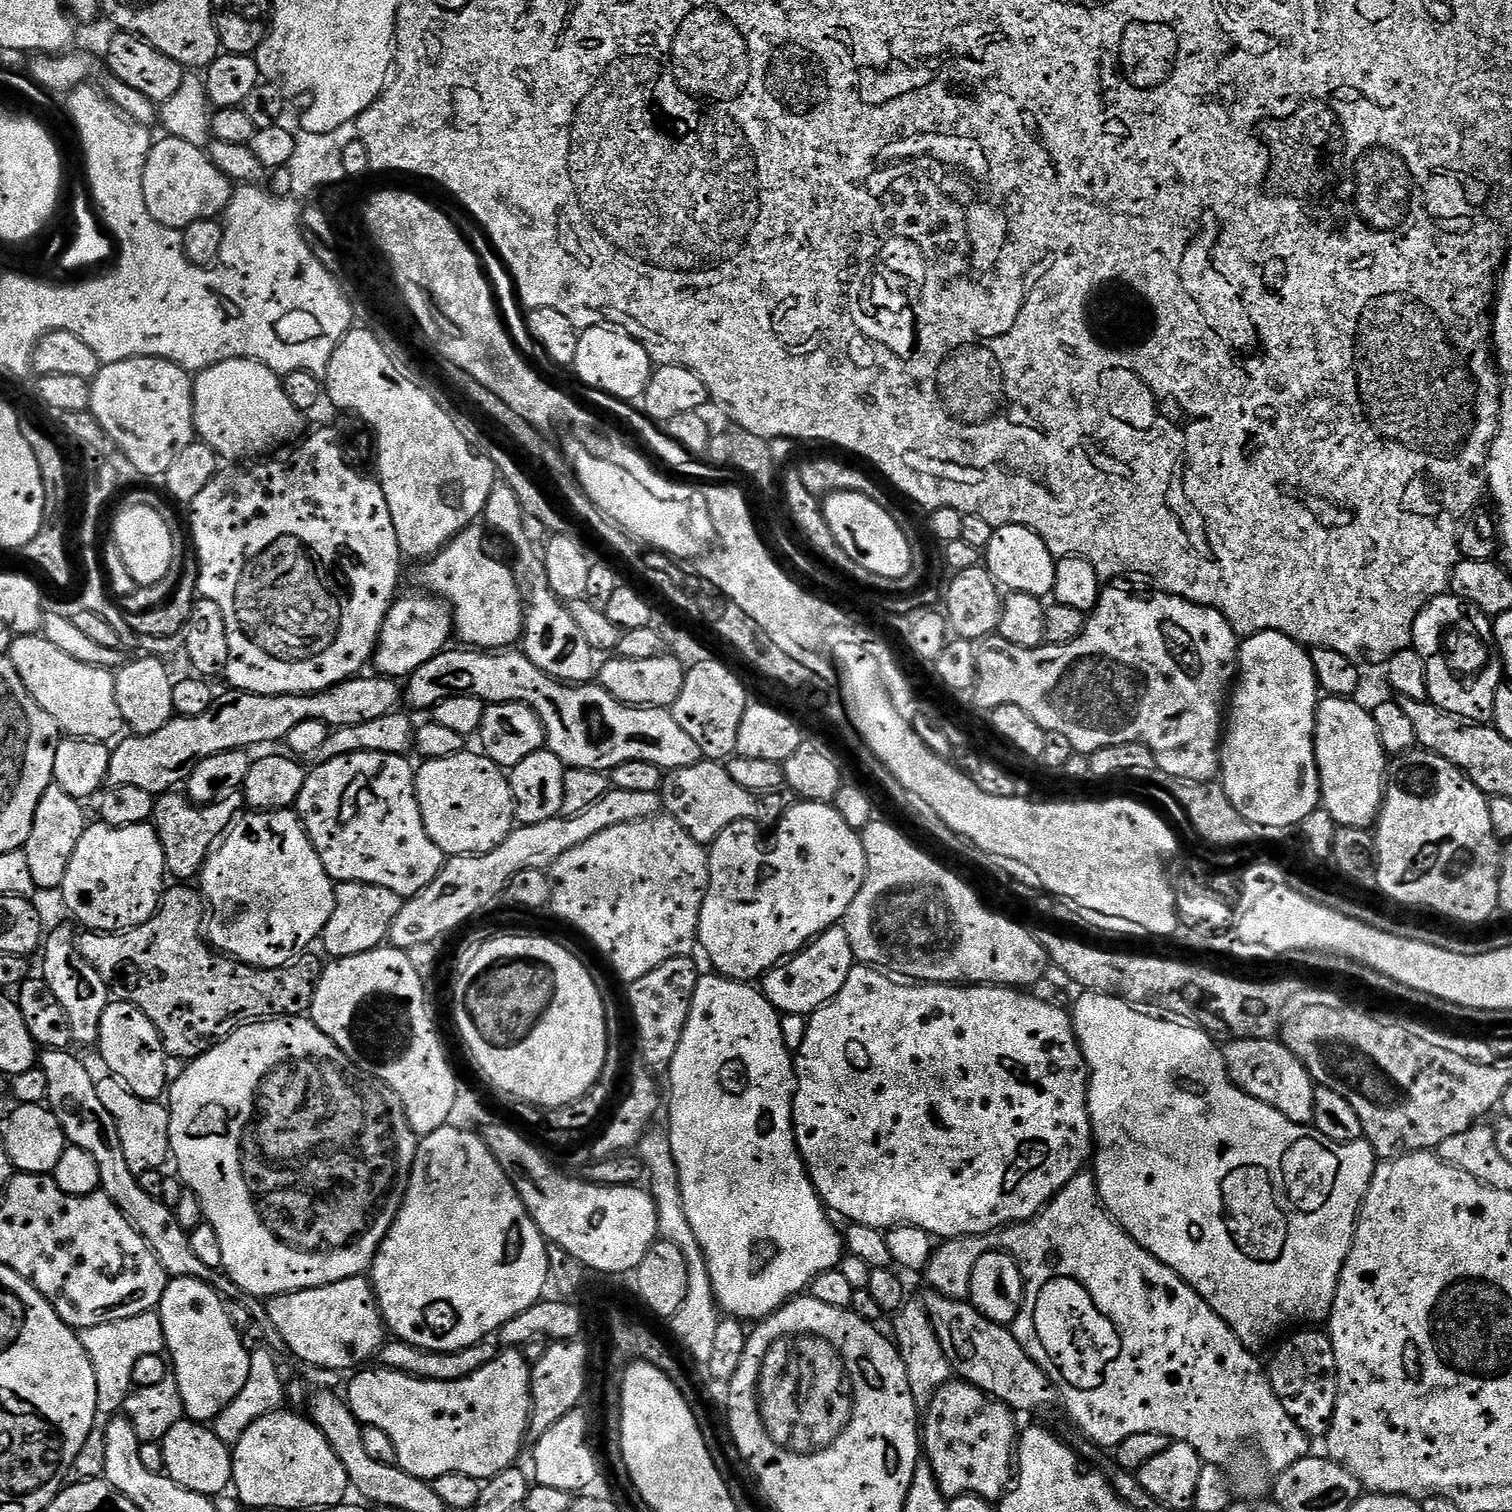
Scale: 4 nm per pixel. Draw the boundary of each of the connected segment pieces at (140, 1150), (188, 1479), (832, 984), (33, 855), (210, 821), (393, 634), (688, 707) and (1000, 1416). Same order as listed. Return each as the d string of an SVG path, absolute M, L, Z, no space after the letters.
M111 1074L105 1075L105 1077L105 1080L100 1078L96 1081L98 1098L102 1101L102 1106L106 1106L106 1110L110 1110L110 1118L114 1118L114 1122L117 1123L118 1135L122 1142L127 1165L137 1177L147 1172L161 1171L165 1167L163 1164L169 1163L172 1150L170 1146L170 1114L167 1107L160 1100L138 1098L121 1080Z
M182 1418L165 1434L162 1441L164 1450L164 1472L178 1486L194 1490L209 1498L216 1498L219 1492L229 1491L232 1484L232 1448L216 1437L207 1423Z
M842 926L828 928L795 956L765 972L762 977L762 991L777 1012L809 1017L823 1004L829 1004L838 994L838 990L846 986L846 978L850 978L850 970L856 963L857 958L846 930Z
M53 784L43 792L34 814L30 838L27 839L22 851L26 854L27 866L35 889L59 889L65 880L66 867L73 857L74 848L78 844L87 827L84 820L83 805L72 795L66 794L61 787Z
M173 790L156 796L151 823L156 829L160 845L164 851L164 866L169 877L177 876L177 881L192 882L199 877L204 863L212 849L224 838L224 833L236 823L245 811L243 791L231 792L223 800L212 804L194 804L187 795Z
M431 594L419 595L401 595L382 622L382 630L374 653L374 668L376 664L375 671L381 676L389 678L411 676L414 670L418 670L418 666L422 666L422 662L430 662L430 658L445 651L449 647L448 639L450 641L453 639L454 625L449 605Z
M711 658L685 671L682 694L678 694L670 711L674 722L698 742L703 759L724 762L737 755L738 726L742 726L742 714L746 714L749 703L743 682L722 661Z
M953 1378L933 1394L926 1411L922 1416L922 1452L934 1470L940 1493L946 1498L981 1496L989 1502L999 1501L1014 1480L1018 1427L1012 1409L973 1384Z

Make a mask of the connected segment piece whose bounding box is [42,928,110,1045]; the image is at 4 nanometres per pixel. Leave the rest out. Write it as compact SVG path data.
M56 928L47 933L42 944L42 957L44 956L44 972L42 979L50 990L54 990L54 998L62 1002L62 1010L66 1010L66 1018L70 1018L70 1030L72 1039L78 1045L95 1045L100 1039L100 1023L102 1022L102 1010L110 1002L108 986L102 982L98 970L90 966L82 958L82 954L76 945L78 936L68 928Z

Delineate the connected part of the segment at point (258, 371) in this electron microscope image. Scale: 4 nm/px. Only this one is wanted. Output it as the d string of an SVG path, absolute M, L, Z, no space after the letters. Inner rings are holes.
M227 360L204 369L195 377L192 385L192 402L197 437L209 444L224 462L248 462L253 458L263 457L287 445L291 436L299 437L305 431L305 413L296 409L290 398L286 398L283 379L256 360Z

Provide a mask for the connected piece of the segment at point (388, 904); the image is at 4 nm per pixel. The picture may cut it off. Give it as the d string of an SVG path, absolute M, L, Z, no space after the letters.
M341 883L336 890L334 914L330 914L330 922L326 922L322 933L322 945L329 957L353 956L381 947L387 941L394 918L398 918L401 903L401 896L394 894L394 890L373 884Z

